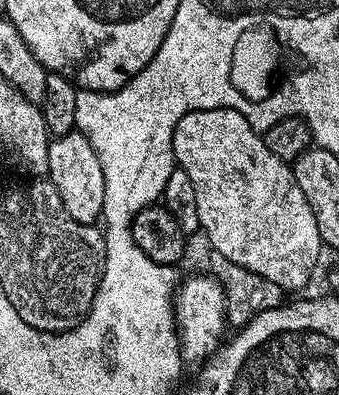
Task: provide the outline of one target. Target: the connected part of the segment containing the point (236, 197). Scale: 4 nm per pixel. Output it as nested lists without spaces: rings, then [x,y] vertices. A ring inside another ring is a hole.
[[[226,108],[195,110],[182,116],[174,128],[172,147],[177,167],[184,170],[186,176],[190,176],[190,184],[194,184],[200,230],[208,237],[211,249],[278,284],[285,292],[302,289],[316,270],[322,243],[318,222],[314,220],[310,204],[306,204],[306,196],[302,196],[302,188],[298,188],[294,180],[291,165],[266,148],[263,137],[252,129],[242,112]]]

